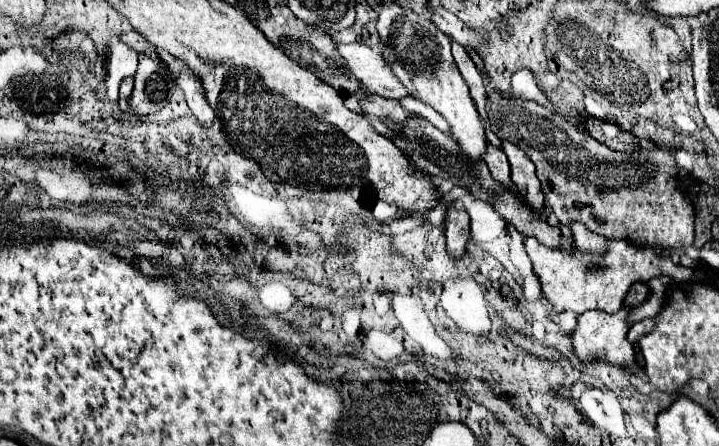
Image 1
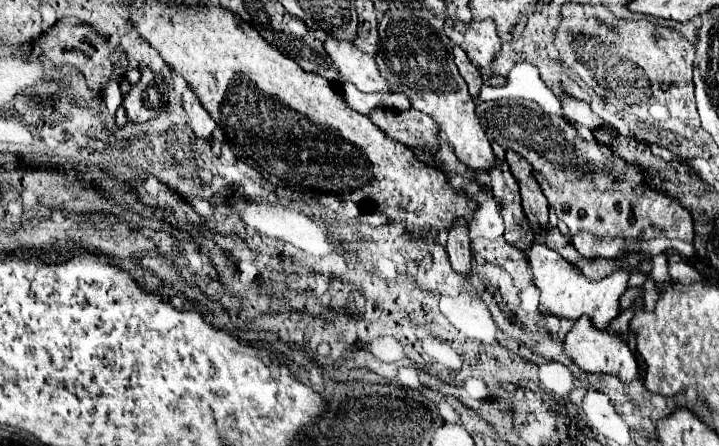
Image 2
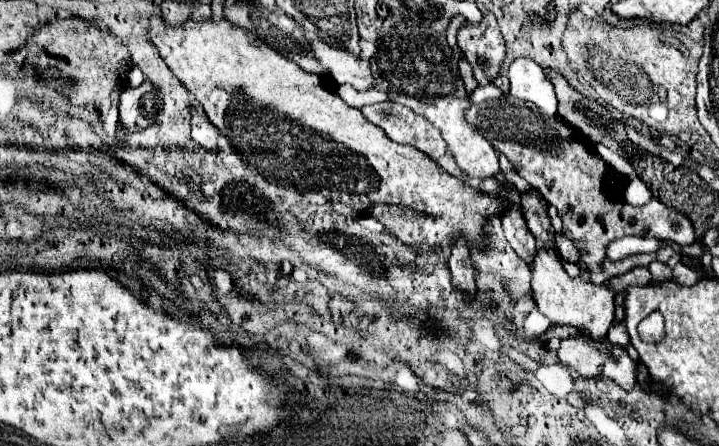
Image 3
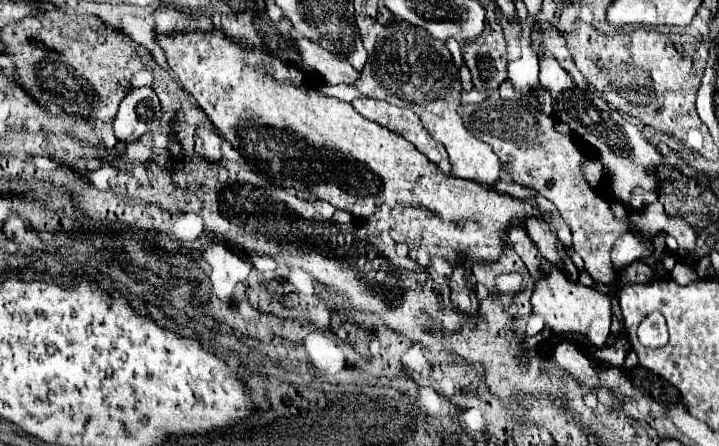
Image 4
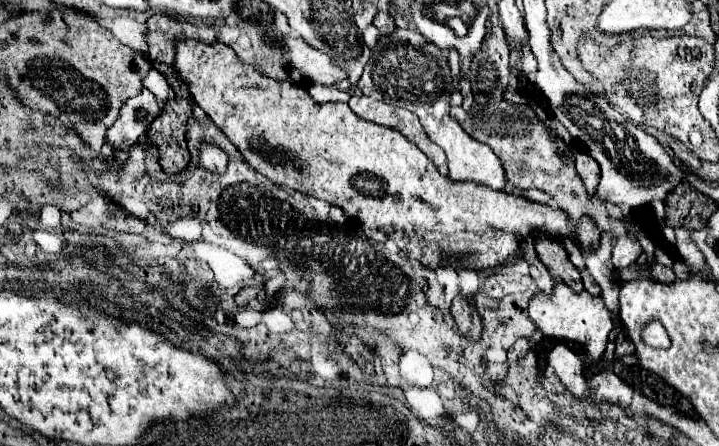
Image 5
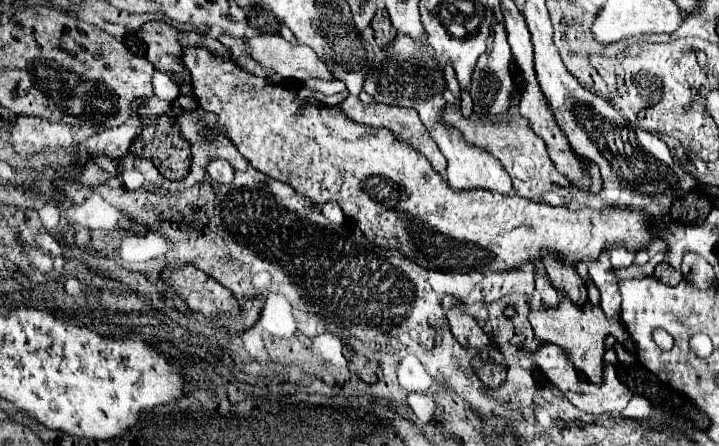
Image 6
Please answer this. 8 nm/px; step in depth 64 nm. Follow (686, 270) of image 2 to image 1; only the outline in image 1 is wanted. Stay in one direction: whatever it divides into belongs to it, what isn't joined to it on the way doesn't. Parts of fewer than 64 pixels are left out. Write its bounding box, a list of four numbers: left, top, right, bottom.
[526,238,694,314]

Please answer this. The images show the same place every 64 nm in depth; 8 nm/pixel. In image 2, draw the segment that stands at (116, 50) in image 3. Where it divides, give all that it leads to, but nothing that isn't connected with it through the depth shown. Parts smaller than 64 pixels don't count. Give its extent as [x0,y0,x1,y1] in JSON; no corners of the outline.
[34,24,120,96]

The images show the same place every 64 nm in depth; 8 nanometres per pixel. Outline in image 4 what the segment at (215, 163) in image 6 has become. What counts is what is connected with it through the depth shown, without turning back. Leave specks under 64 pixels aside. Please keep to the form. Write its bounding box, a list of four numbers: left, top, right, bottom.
[194,128,222,164]

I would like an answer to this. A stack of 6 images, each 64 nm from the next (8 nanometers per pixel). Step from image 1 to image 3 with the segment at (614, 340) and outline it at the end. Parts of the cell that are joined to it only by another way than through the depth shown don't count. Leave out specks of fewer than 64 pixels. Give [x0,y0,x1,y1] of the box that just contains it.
[558,332,636,390]

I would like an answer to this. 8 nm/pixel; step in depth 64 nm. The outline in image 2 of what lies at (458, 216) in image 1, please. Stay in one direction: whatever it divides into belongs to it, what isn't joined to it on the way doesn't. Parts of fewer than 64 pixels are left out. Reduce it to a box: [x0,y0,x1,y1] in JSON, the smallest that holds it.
[446,220,472,276]

